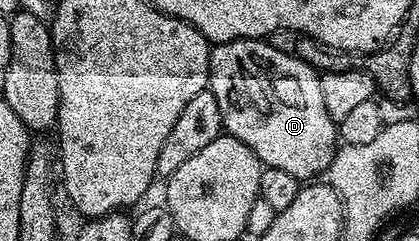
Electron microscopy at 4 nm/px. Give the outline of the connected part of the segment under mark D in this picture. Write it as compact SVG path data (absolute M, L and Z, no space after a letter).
M235 38L233 42L213 45L208 55L208 89L218 100L224 130L242 140L261 164L290 172L290 176L301 180L315 179L327 171L338 149L338 126L330 112L326 112L320 74L295 53L280 50L271 41L259 38Z

